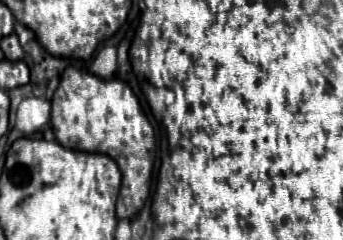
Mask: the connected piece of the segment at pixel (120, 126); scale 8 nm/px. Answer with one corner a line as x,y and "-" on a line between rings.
67,68
51,100
51,124
61,146
79,152
107,154
117,162
123,174
117,218
133,218
149,196
155,160
155,134
133,90
117,78
101,80
91,72

